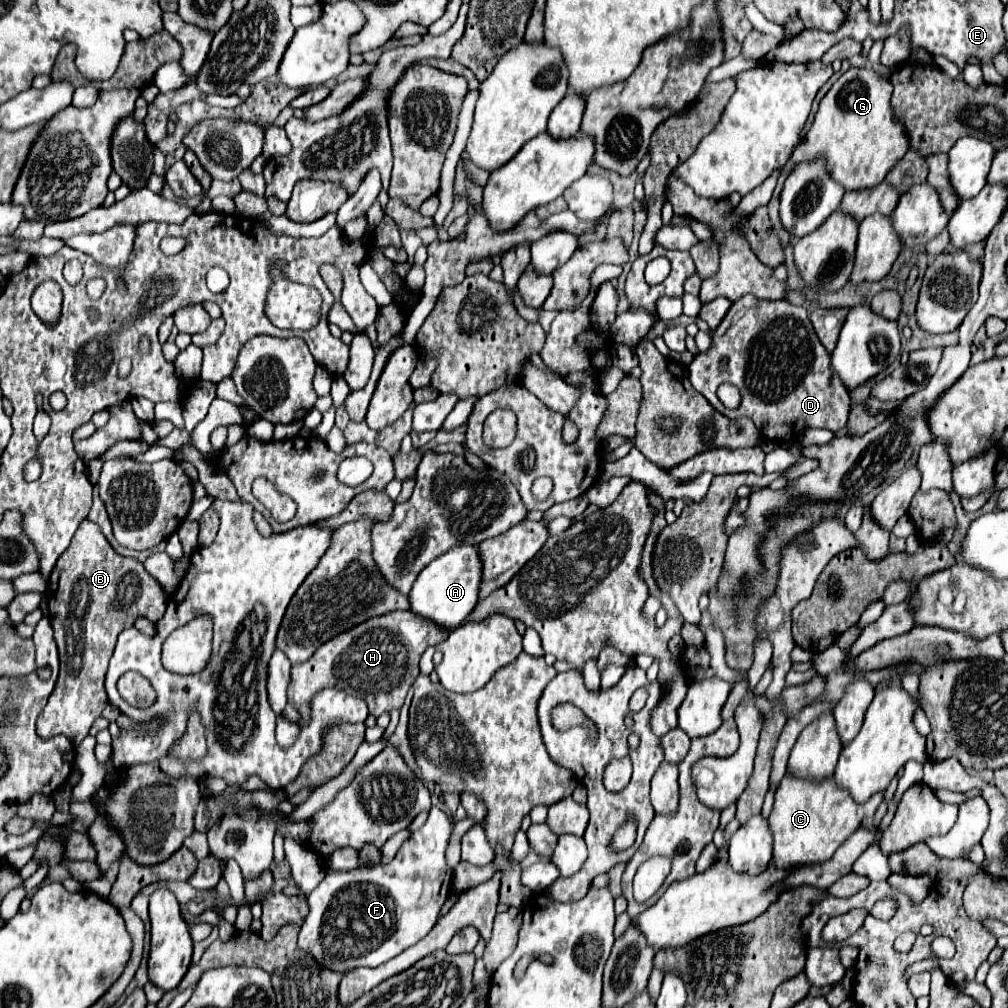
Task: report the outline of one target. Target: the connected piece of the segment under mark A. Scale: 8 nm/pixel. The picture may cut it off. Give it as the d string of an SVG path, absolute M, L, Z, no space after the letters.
M455 547L441 555L439 559L433 559L415 579L411 591L409 591L409 611L433 621L441 629L457 629L473 611L477 603L477 585L481 579L481 561L477 555L477 547Z

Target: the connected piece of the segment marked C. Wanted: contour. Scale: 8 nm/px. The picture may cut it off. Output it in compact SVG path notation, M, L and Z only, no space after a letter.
M785 775L779 789L775 791L775 803L769 815L769 827L773 833L773 865L777 869L791 869L795 865L813 865L827 861L837 851L837 847L843 845L861 827L861 821L865 817L875 815L881 797L883 795L879 793L879 799L871 799L867 805L859 805L851 801L851 795L847 791L835 789L835 785L831 785L831 779L821 781L819 785L807 785L807 781L791 781L791 777Z

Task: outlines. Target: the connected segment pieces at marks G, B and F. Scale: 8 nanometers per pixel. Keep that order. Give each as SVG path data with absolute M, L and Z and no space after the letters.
M871 69L845 71L833 83L833 87L827 91L827 95L821 99L819 111L815 113L815 121L813 121L811 129L807 131L805 139L797 145L797 149L791 153L791 157L789 157L791 169L803 161L815 161L819 157L825 161L827 171L831 173L831 179L841 183L845 187L845 191L871 189L871 187L879 185L885 179L885 175L889 173L889 169L909 149L909 139L907 139L905 127L899 121L895 121L893 113L891 113L891 105L889 105L891 93L893 93L893 85L889 81L881 79L879 75L875 75L875 71L871 71Z
M87 519L81 521L69 549L59 555L47 581L45 599L55 631L55 643L59 647L61 671L51 697L37 719L37 733L43 735L43 739L65 735L77 747L109 703L103 681L117 635L123 629L133 627L139 617L159 621L165 613L167 599L159 581L145 571L143 563L115 553L101 529Z
M433 805L425 825L401 845L391 863L327 873L307 897L309 915L301 925L297 947L311 953L321 967L345 973L361 965L377 967L423 939L453 883L453 869L445 861L451 825L449 817Z

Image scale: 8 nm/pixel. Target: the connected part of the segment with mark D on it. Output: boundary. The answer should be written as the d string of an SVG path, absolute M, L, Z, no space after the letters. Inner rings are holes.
M755 299L755 303L749 309L737 309L737 301L735 301L727 313L735 313L735 315L727 315L725 321L721 323L731 323L731 325L725 331L723 327L717 327L713 331L711 347L707 351L697 353L689 365L691 385L699 393L703 393L717 411L725 413L731 419L749 417L761 433L777 433L777 439L779 441L783 439L783 443L789 441L791 437L797 439L807 427L823 427L837 433L847 425L847 417L851 409L849 391L843 389L843 385L839 385L835 377L831 377L829 353L819 343L811 327L807 309L797 307L787 299L775 299L775 301ZM721 357L729 359L729 367L725 371L717 369ZM721 383L731 383L741 391L741 405L737 409L727 409L717 399L717 387Z

